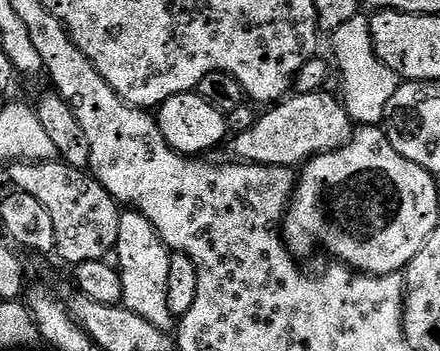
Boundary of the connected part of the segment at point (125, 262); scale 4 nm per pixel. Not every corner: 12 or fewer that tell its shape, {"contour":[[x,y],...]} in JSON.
{"contour":[[119,216],[122,306],[171,331],[169,261],[157,229]]}

